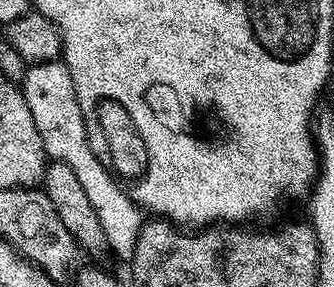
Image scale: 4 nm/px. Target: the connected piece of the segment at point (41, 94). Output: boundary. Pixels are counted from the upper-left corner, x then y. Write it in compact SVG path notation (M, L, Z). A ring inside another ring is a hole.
M65 62L33 63L27 69L20 89L28 104L28 112L32 112L32 120L36 120L36 132L40 132L40 140L44 140L47 159L68 164L68 168L76 172L76 177L104 228L109 253L114 253L122 260L130 259L136 252L136 240L142 230L144 214L133 197L127 191L126 194L122 191L123 183L111 173L100 154L98 159L98 154L90 143L90 134L86 131L86 118L82 115L83 99L79 98L78 89L72 84L72 76Z

